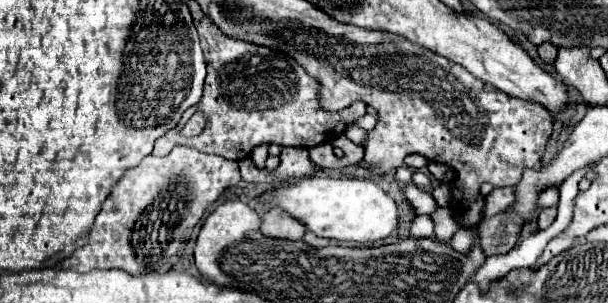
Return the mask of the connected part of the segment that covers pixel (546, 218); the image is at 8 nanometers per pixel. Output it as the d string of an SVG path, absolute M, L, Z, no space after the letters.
M545 207L545 209L541 209L541 213L537 217L539 229L547 229L553 223L555 217L557 217L557 207Z

